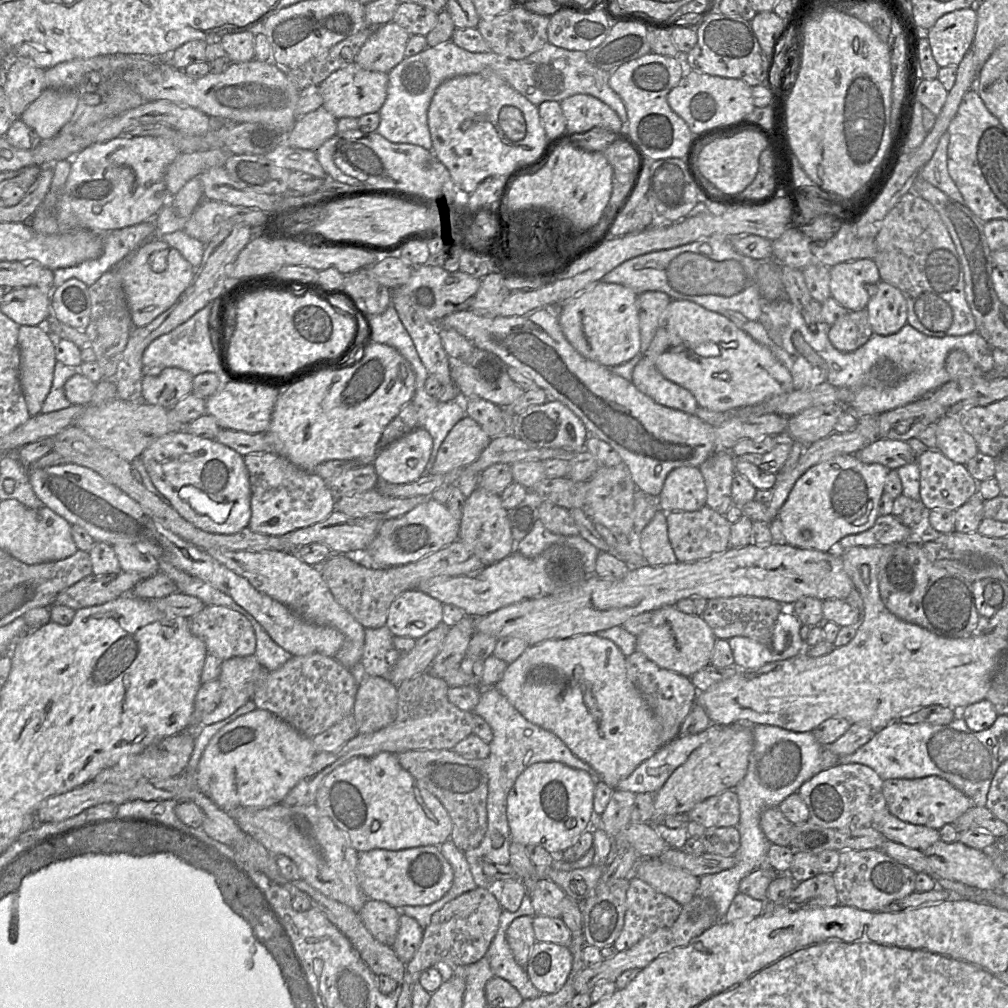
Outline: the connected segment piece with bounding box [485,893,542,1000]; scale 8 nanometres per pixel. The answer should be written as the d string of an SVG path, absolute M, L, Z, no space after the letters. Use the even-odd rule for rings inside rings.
M528 893L523 897L521 905L516 911L503 909L498 931L485 955L490 963L493 975L507 980L518 990L524 1000L538 998L542 993L533 985L526 969L515 961L506 940L506 931L510 923L517 917L533 917L534 915L536 915L535 910Z

